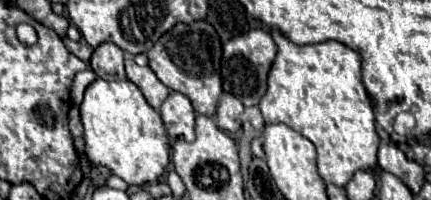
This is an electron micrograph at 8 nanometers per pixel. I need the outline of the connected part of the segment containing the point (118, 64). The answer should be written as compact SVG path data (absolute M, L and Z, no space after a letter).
M102 43L92 53L92 71L106 81L126 79L124 73L124 51L114 43Z

